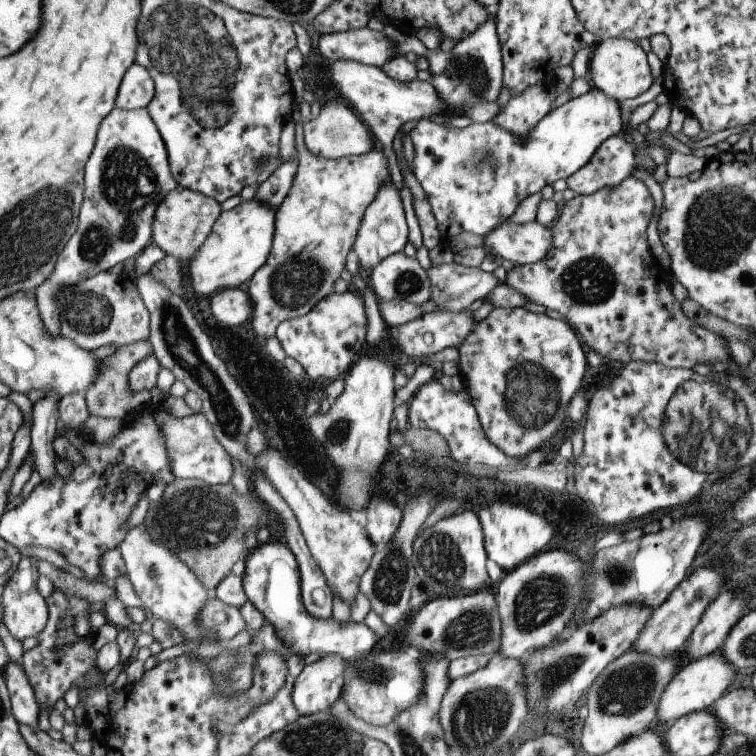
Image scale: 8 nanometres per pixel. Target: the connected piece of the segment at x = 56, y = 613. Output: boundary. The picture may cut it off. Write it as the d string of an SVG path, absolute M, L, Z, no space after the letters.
M53 588L51 594L44 598L48 610L48 619L43 630L39 632L37 644L22 652L20 667L33 689L36 703L48 712L63 694L91 668L96 666L96 650L91 646L92 632L87 623L91 612L89 602L76 596L65 596Z

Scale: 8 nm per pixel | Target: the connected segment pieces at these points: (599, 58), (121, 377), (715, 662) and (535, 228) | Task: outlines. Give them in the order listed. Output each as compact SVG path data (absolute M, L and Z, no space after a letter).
M614 38L596 41L590 49L588 59L591 80L589 84L618 102L643 94L653 81L645 54L637 42L627 39Z
M137 341L130 345L121 345L111 355L101 359L100 362L103 363L103 366L98 373L94 374L88 389L83 392L88 414L99 416L99 418L117 418L119 420L131 411L149 409L151 407L149 391L132 391L128 387L128 374L134 364L151 352L151 345L148 341Z
M719 649L692 660L674 674L667 683L656 706L656 717L663 722L669 722L669 720L676 721L680 716L695 711L710 710L713 702L725 693L727 686L733 682L735 671L736 668L730 665Z
M505 221L484 236L483 247L513 265L530 265L546 256L551 239L550 230L535 221L523 224Z

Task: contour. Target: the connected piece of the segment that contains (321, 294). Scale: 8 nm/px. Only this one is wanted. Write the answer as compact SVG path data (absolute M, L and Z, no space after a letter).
M302 123L294 124L297 166L289 190L274 212L269 254L247 284L251 307L249 328L265 340L274 336L280 322L303 316L334 291L334 282L344 268L345 256L353 246L364 210L378 188L390 180L382 151L373 149L338 159L309 153L302 138Z

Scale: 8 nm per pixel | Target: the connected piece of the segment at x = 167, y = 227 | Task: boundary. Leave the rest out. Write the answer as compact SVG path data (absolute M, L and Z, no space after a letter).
M175 185L155 209L151 225L151 243L158 246L166 255L174 256L178 260L189 260L198 252L199 246L211 232L220 212L219 203L215 202L214 198Z

